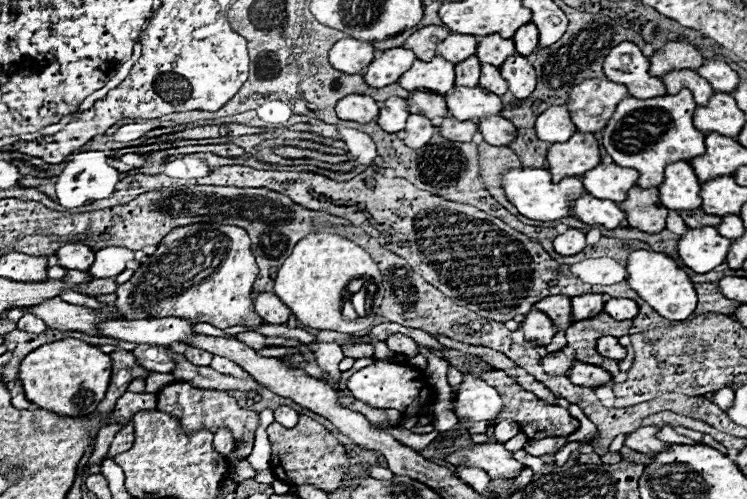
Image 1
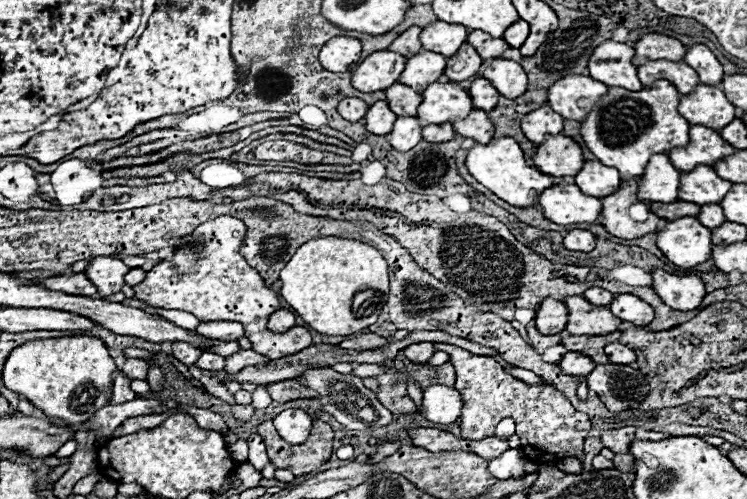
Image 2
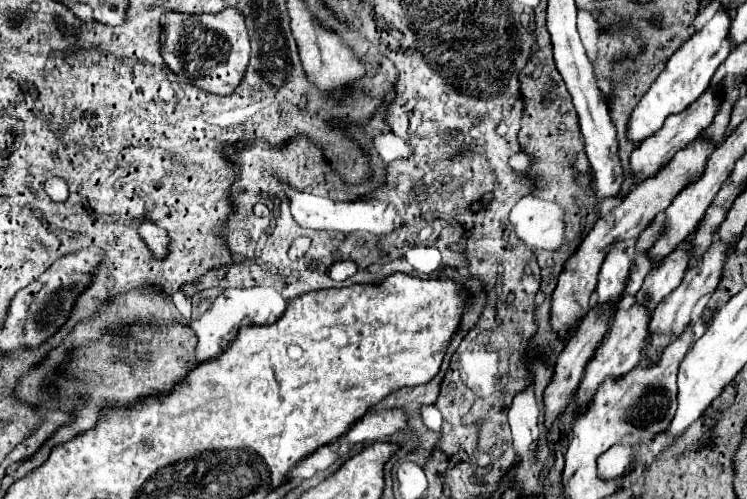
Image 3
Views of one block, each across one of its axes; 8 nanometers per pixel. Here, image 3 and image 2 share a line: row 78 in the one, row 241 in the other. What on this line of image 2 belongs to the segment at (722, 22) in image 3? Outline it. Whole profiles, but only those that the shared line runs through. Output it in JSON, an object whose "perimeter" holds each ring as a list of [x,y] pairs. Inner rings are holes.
{"perimeter":[[[696,218],[666,222],[664,230],[658,230],[656,246],[670,262],[684,270],[706,262],[712,252],[710,230],[704,228]]]}

